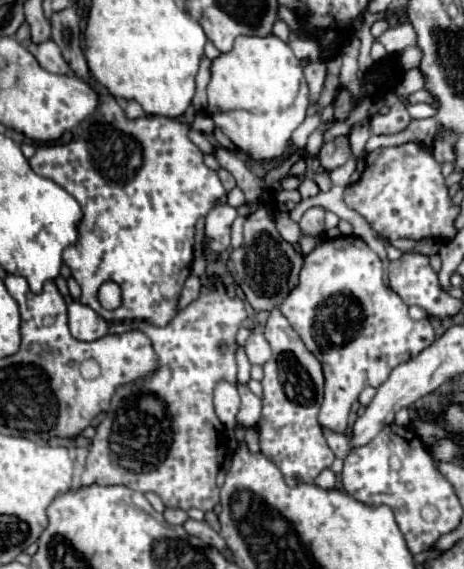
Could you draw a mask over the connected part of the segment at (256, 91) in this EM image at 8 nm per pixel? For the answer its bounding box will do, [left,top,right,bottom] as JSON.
[207,37,309,159]

